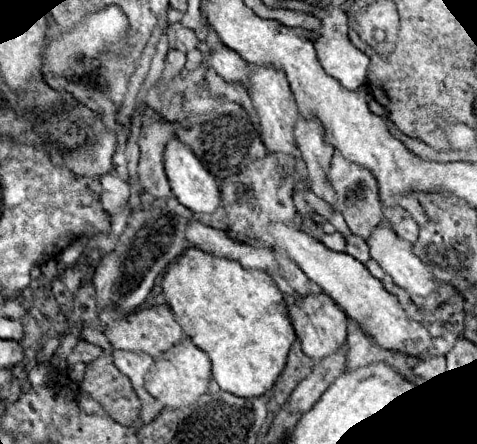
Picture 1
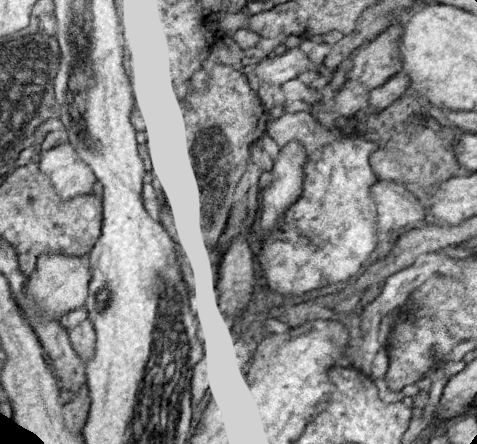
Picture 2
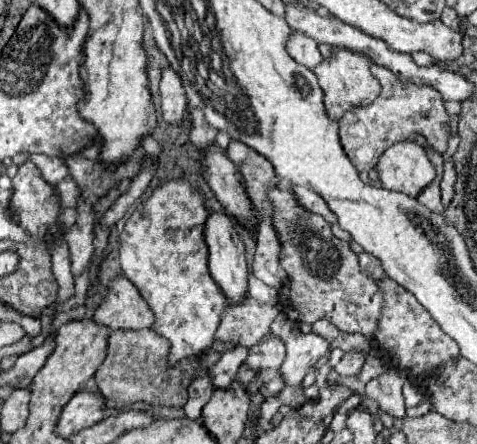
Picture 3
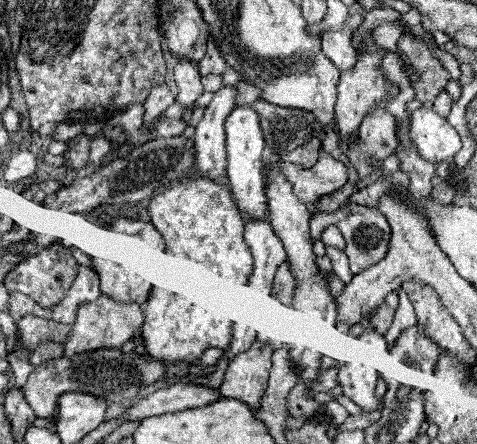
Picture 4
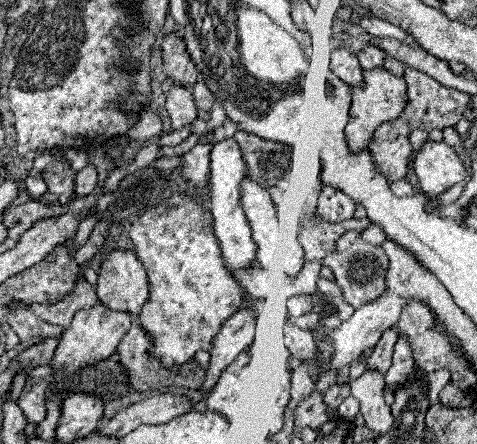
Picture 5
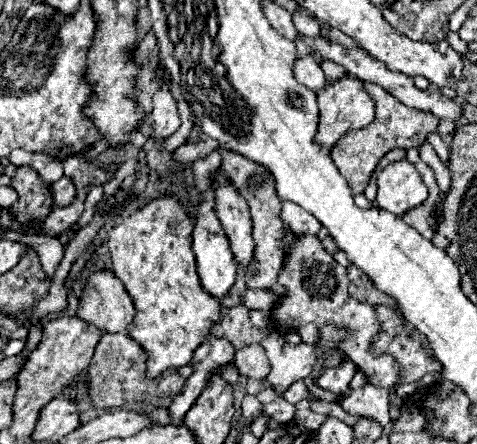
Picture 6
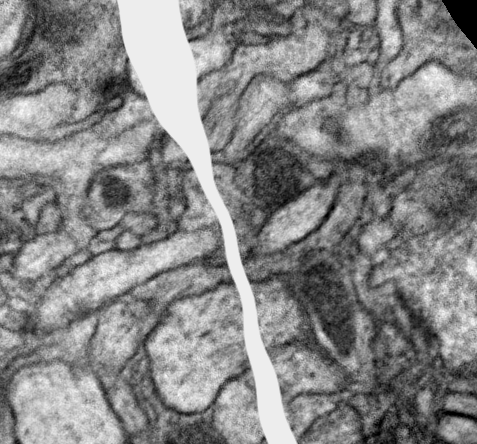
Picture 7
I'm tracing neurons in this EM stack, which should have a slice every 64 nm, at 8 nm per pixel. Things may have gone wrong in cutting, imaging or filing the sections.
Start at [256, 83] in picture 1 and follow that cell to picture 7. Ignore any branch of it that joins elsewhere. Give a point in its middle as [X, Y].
[265, 96]

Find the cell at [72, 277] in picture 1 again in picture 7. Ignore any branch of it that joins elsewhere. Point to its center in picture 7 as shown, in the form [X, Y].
[400, 343]

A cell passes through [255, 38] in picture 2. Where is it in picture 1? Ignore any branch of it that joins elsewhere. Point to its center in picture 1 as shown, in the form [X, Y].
[402, 222]

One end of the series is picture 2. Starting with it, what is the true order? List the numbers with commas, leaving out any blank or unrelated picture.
2, 3, 6, 5, 4, 7, 1

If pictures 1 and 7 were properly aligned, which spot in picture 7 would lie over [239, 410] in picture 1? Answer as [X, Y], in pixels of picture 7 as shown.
[181, 427]

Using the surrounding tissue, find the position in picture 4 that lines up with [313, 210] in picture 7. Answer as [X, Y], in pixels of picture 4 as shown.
[243, 119]

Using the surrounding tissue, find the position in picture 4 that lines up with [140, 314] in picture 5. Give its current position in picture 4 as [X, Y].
[146, 312]

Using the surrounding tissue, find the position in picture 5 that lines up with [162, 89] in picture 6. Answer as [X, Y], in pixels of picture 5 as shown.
[180, 78]

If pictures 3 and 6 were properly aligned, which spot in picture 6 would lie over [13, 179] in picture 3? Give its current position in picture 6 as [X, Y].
[6, 179]

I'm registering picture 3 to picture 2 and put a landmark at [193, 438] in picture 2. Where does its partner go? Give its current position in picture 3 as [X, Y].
[145, 30]

